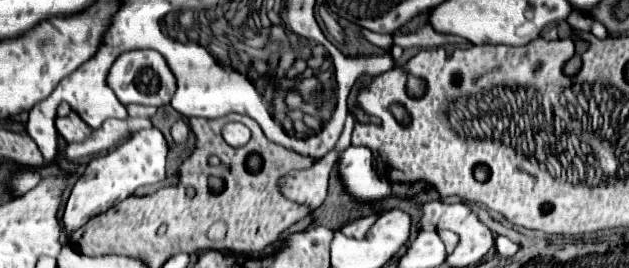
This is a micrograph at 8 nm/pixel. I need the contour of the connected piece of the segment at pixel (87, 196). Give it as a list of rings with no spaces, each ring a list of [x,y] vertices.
[[[149,128],[149,130],[135,132],[125,144],[121,144],[113,152],[93,158],[87,164],[83,176],[79,176],[77,182],[73,184],[71,196],[67,200],[67,212],[63,212],[65,236],[69,238],[77,228],[81,228],[93,216],[103,214],[113,204],[133,196],[133,192],[139,186],[165,182],[165,178],[167,178],[165,176],[167,152],[169,152],[169,146],[167,146],[163,134],[157,128]]]

